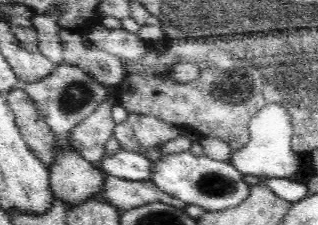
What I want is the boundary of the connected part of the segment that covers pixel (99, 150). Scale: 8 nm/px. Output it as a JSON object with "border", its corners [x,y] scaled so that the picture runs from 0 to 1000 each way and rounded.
{"border":[[[358,427],[333,436],[289,507],[226,569],[214,644],[261,707],[299,724],[333,689],[330,640],[355,609],[362,569],[349,480],[371,449]]]}

